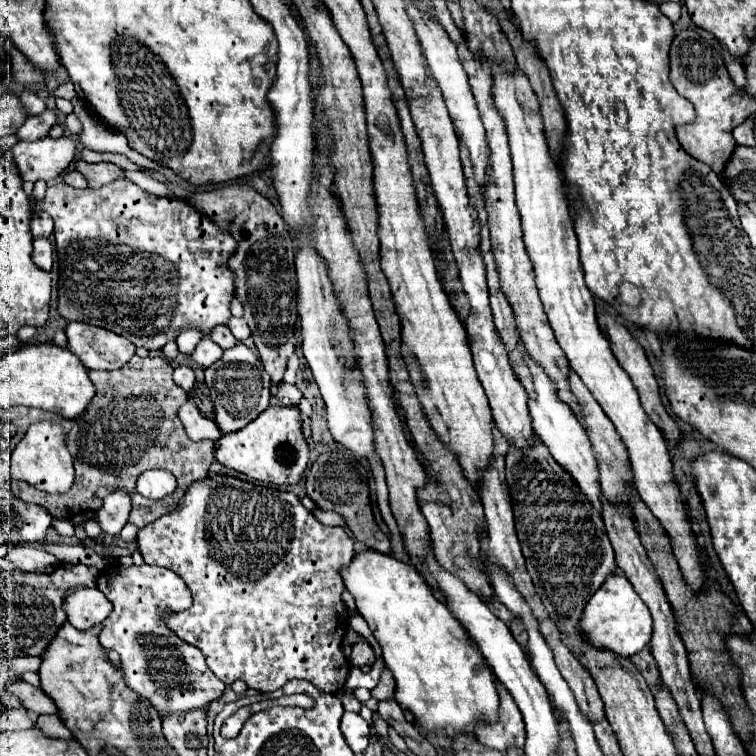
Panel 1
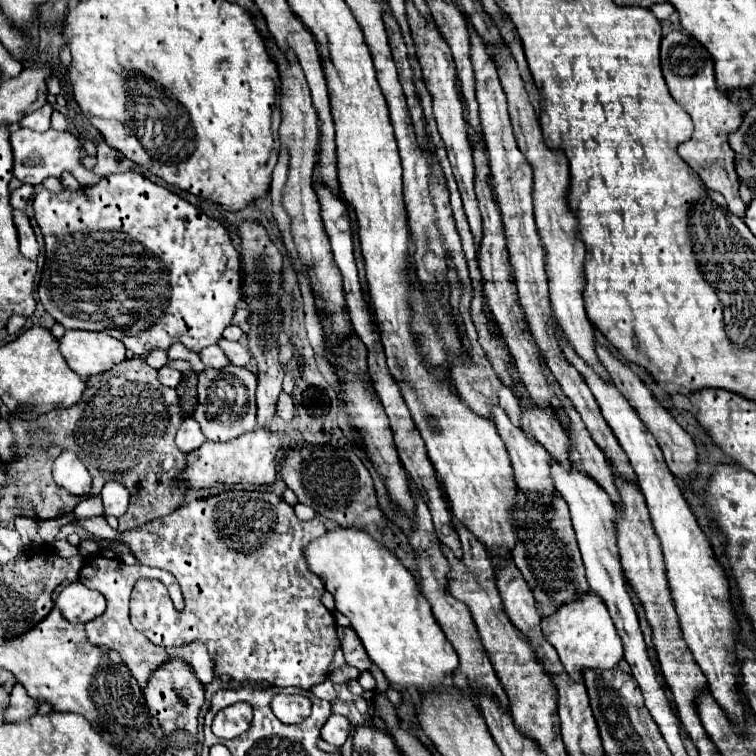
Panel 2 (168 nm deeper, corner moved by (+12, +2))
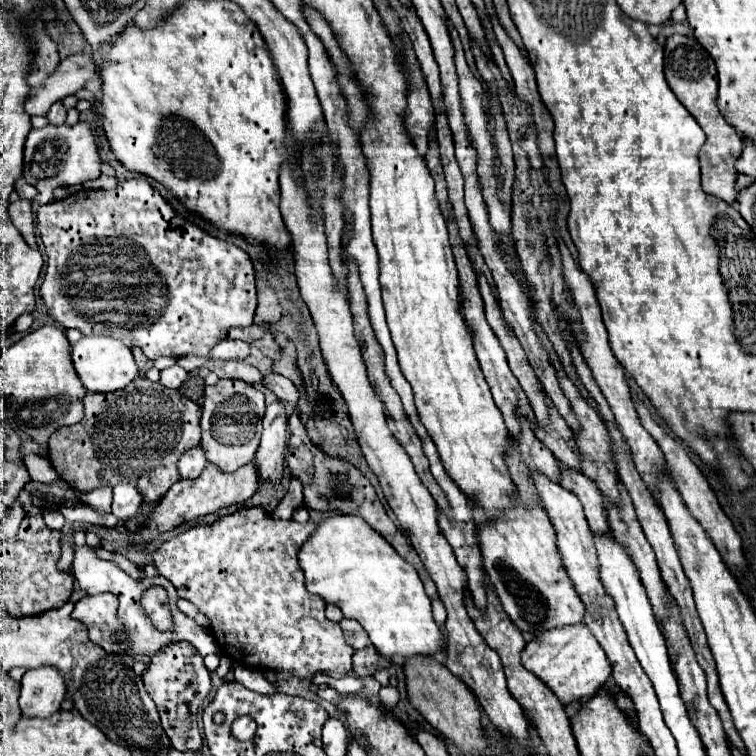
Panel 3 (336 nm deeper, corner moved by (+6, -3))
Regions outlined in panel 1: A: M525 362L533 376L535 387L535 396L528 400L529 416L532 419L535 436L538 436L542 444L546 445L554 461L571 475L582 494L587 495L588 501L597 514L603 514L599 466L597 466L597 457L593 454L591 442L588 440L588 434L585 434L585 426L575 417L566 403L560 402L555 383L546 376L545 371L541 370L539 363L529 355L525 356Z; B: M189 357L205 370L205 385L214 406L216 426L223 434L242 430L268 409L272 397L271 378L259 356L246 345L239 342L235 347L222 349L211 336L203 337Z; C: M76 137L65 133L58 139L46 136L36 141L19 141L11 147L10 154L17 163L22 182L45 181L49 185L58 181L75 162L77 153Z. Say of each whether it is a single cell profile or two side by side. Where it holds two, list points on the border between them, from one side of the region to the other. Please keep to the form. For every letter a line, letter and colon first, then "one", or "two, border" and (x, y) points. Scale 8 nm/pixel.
A: one
B: two, border (225, 349), (220, 358), (205, 370)
C: one

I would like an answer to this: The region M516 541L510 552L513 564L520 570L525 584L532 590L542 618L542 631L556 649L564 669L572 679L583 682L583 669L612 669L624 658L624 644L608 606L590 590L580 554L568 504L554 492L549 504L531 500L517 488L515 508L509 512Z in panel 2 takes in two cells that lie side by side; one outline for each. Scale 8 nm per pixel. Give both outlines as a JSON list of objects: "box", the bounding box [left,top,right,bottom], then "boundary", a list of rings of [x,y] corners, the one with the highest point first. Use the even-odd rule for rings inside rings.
[{"box":[509,488,590,617],"boundary":[[[517,488],[515,508],[509,514],[516,535],[509,554],[525,584],[532,590],[541,616],[550,617],[567,602],[585,596],[590,587],[564,497],[554,492],[549,504],[542,504],[531,500],[531,496]]]},{"box":[541,591,624,682],"boundary":[[[594,591],[567,602],[550,617],[543,617],[541,626],[546,641],[556,649],[564,669],[577,682],[583,682],[583,669],[612,669],[624,658],[624,644],[608,606]]]}]

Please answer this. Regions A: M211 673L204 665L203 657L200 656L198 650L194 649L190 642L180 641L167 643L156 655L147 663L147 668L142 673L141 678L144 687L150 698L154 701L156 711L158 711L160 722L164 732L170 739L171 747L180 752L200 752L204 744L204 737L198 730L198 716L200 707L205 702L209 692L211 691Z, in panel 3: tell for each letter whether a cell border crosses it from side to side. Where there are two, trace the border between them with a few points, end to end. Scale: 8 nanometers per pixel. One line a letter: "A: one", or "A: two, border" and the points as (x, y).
A: one

